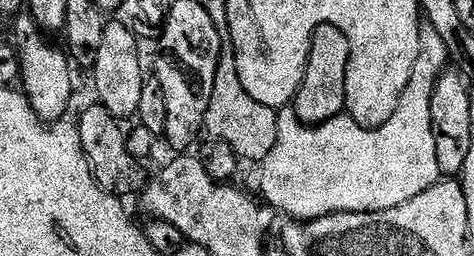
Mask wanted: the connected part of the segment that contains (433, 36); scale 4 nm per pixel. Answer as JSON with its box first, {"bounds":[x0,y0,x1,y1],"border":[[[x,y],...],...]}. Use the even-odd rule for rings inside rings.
{"bounds":[260,24,450,223],"border":[[[429,24],[421,25],[418,60],[410,84],[406,84],[406,92],[398,104],[398,112],[394,112],[386,124],[373,130],[362,128],[350,116],[341,116],[320,126],[307,126],[298,120],[295,109],[281,109],[276,115],[278,144],[274,144],[274,152],[270,152],[262,163],[260,190],[264,193],[263,201],[279,215],[285,214],[285,219],[306,223],[331,214],[373,214],[398,208],[398,204],[406,204],[406,200],[414,200],[414,196],[436,185],[442,175],[435,152],[430,100],[437,80],[449,69],[448,62],[450,55],[438,32]]]}

